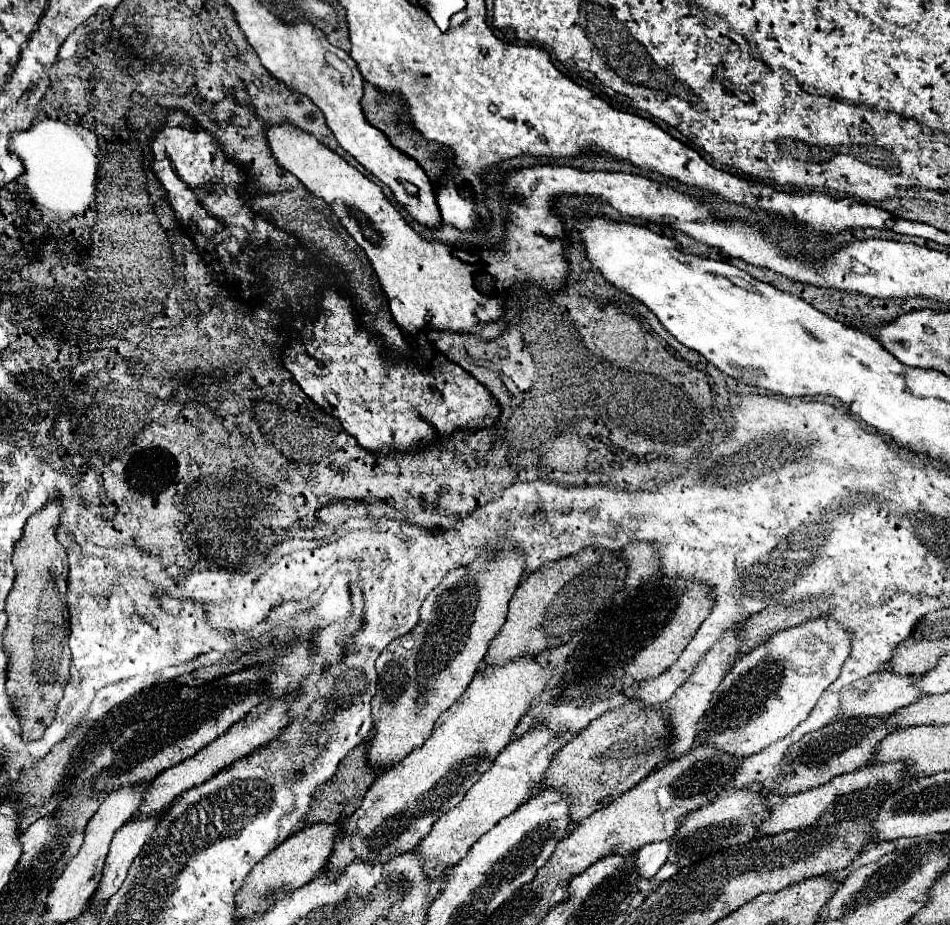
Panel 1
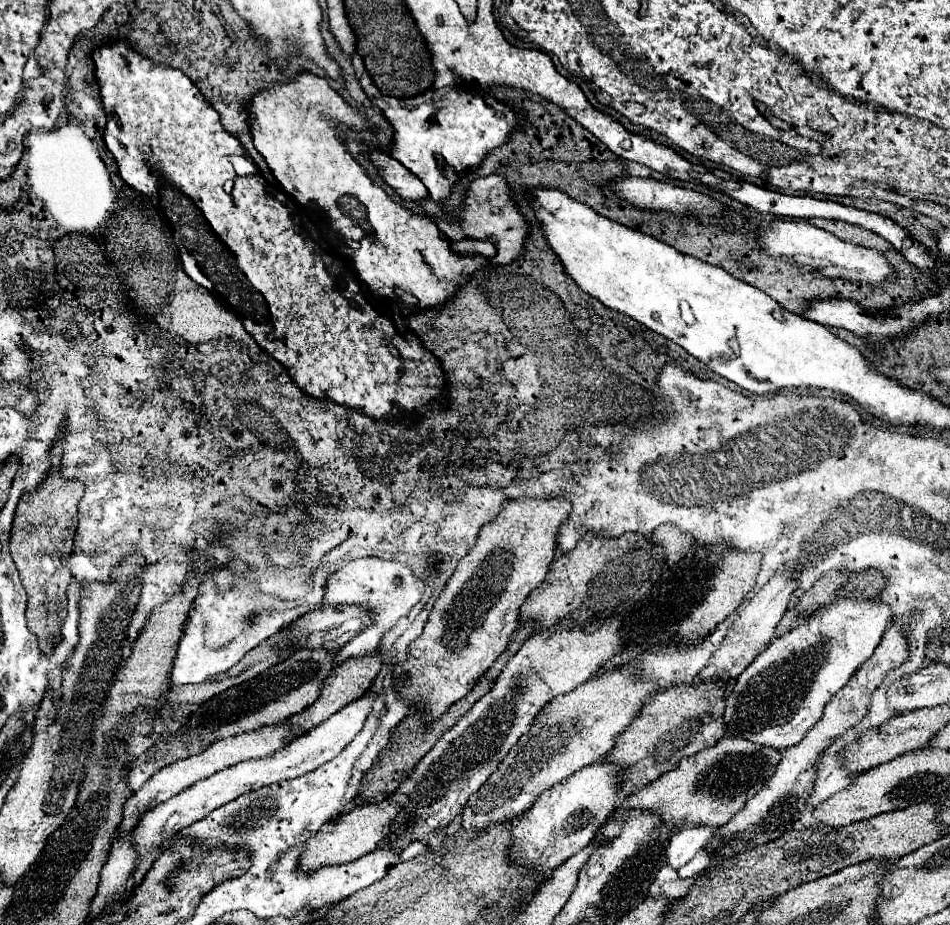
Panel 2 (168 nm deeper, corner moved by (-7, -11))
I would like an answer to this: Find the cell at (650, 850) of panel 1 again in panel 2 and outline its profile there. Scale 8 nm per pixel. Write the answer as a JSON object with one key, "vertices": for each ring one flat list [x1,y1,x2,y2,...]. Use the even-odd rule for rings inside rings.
{"vertices":[[688,827,672,835,666,847,666,865,670,865,672,869,680,869,696,855,696,851,706,847,714,839,714,835,716,827]]}

